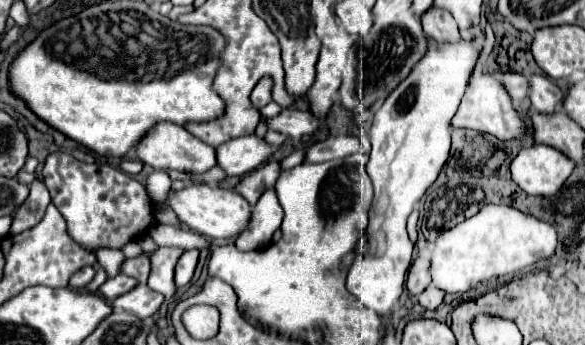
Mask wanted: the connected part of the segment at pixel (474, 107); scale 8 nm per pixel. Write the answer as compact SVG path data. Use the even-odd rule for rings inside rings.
M475 72L469 78L461 106L451 120L451 128L471 128L477 132L487 132L499 140L515 140L515 138L527 134L527 130L529 130L527 120L519 112L515 112L511 98L505 92L505 88L501 86L501 82L495 76L483 74L483 72Z

